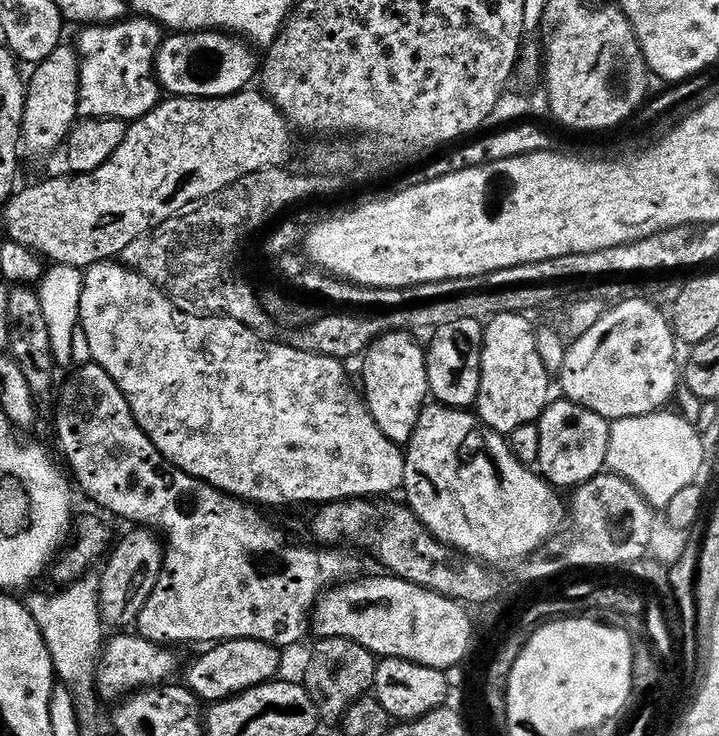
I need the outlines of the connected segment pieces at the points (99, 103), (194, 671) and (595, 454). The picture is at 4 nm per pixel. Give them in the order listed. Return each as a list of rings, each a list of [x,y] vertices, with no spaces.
[[[139,14],[117,22],[83,27],[76,43],[79,56],[78,116],[83,119],[123,119],[123,110],[136,106],[138,92],[147,83],[157,85],[156,55],[164,39],[163,27]]]
[[[232,639],[226,641],[219,641],[213,645],[212,650],[196,659],[188,670],[187,685],[197,696],[203,701],[215,702],[231,695],[237,694],[254,685],[269,681],[276,673],[274,673],[278,666],[278,660],[275,656],[278,653],[275,645],[265,643],[264,640],[258,639]]]
[[[567,398],[553,399],[542,412],[538,421],[540,433],[539,469],[552,484],[577,486],[594,479],[604,469],[607,462],[607,446],[610,443],[611,423],[578,401]]]

